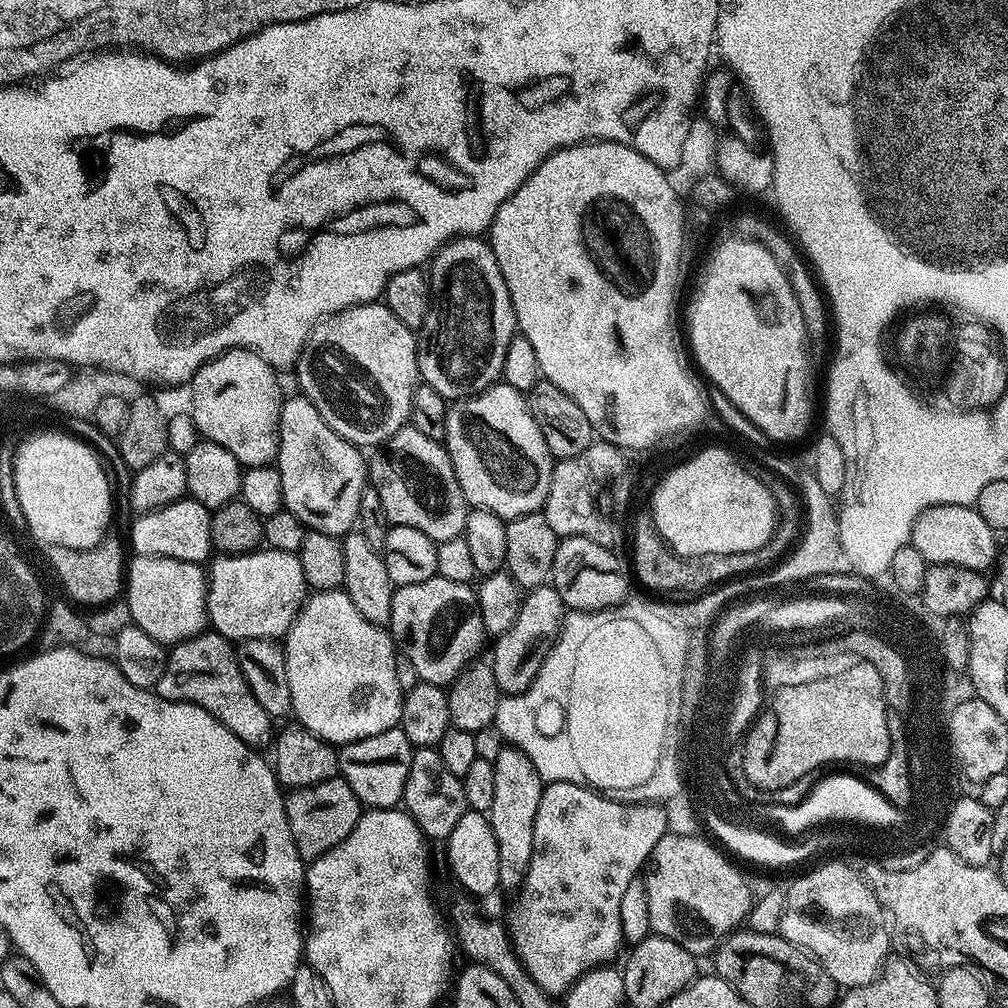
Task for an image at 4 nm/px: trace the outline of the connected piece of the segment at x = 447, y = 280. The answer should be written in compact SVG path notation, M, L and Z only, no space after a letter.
M462 236L455 240L449 240L430 261L430 283L435 289L432 308L428 311L428 317L423 328L418 332L418 343L416 345L416 361L420 367L419 379L423 383L429 384L434 390L438 390L438 394L442 394L442 398L449 402L459 402L468 400L472 396L477 396L479 392L484 392L487 388L491 388L503 377L504 363L506 362L506 350L510 346L512 337L517 335L516 311L510 302L510 294L506 290L506 282L502 278L502 270L498 270L498 262L492 253L491 243L487 239L477 238L476 236Z

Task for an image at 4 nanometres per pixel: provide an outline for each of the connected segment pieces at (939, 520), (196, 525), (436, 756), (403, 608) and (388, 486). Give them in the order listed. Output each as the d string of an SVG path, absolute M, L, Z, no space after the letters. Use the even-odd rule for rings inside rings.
M933 504L915 517L910 535L911 547L918 550L925 563L957 564L977 570L993 567L998 556L997 533L967 504ZM989 567L989 568L988 568Z
M191 498L179 500L153 512L137 515L136 521L132 524L131 551L138 556L165 556L203 565L214 552L212 515L210 509L202 506L202 502Z
M435 747L416 748L413 751L410 774L406 774L402 804L408 815L416 819L416 824L425 836L440 842L447 841L454 826L458 826L458 818L462 818L462 814L469 811L463 779L450 774L450 770L446 770L439 751Z
M431 576L426 582L397 587L387 627L395 647L414 662L417 677L425 684L447 686L477 659L489 634L482 620L480 597L472 584Z
M411 426L399 428L368 464L370 486L382 498L382 510L389 525L401 524L422 530L434 541L464 535L470 505L458 486L456 471L448 450L441 441L426 438L422 430Z

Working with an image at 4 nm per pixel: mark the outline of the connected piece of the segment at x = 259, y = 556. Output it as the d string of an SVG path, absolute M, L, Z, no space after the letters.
M265 547L263 550L246 552L244 555L221 555L216 559L211 561L212 572L210 568L208 576L208 619L214 631L233 642L263 636L283 637L295 623L309 591L308 583L304 581L302 574L299 555Z

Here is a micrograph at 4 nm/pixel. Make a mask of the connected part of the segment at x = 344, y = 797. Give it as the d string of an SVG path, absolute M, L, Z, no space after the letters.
M333 778L291 789L284 802L284 813L301 860L311 862L326 854L342 838L346 838L350 830L354 830L362 814L362 805L343 778Z

